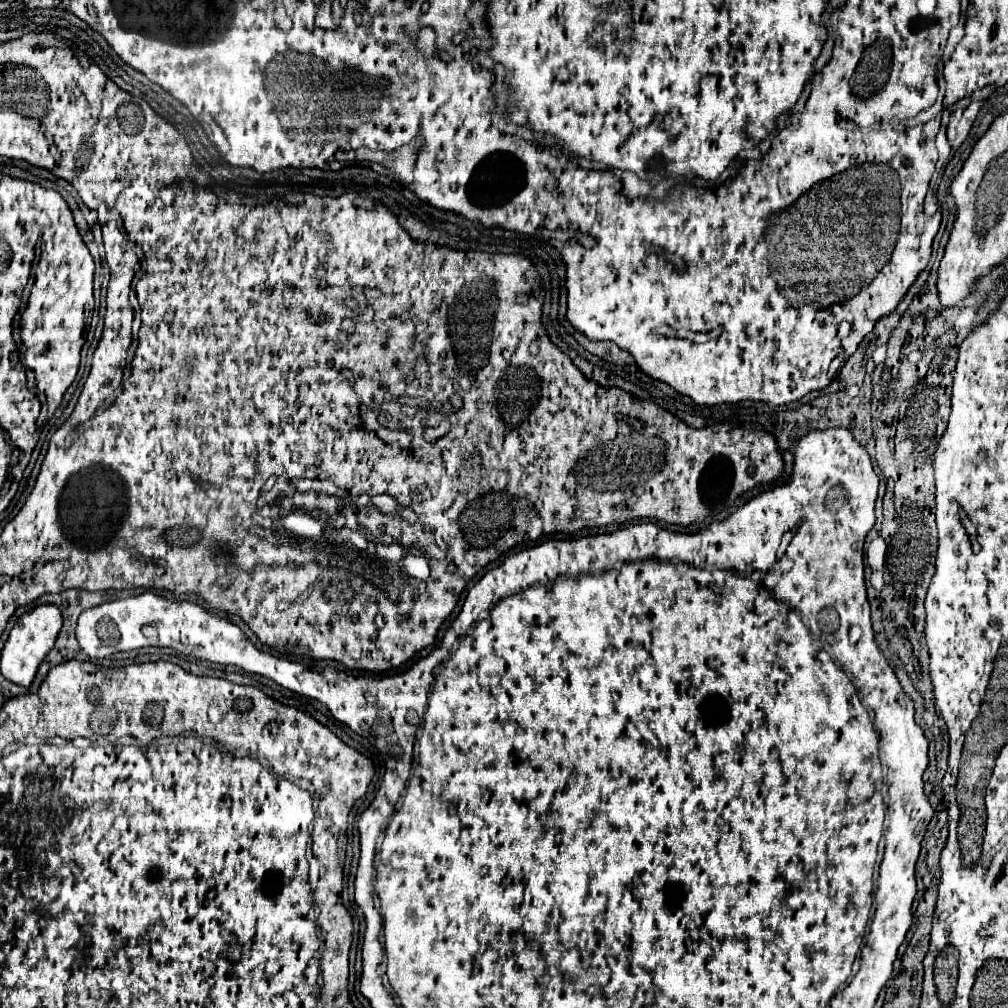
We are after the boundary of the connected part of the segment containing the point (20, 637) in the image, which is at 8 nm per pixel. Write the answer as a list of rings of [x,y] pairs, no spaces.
[[[37,605],[33,611],[19,617],[11,629],[11,635],[9,635],[3,651],[1,651],[3,677],[9,679],[11,683],[29,687],[37,675],[39,665],[43,663],[43,659],[51,651],[59,631],[61,631],[61,625],[63,625],[63,617],[61,617],[61,611],[57,605]]]

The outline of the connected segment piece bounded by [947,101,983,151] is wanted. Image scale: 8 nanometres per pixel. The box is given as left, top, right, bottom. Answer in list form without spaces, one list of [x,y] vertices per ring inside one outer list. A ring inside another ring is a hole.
[[[971,101],[965,109],[957,109],[952,113],[947,127],[947,139],[953,151],[967,139],[967,133],[971,131],[981,105],[983,101]]]

